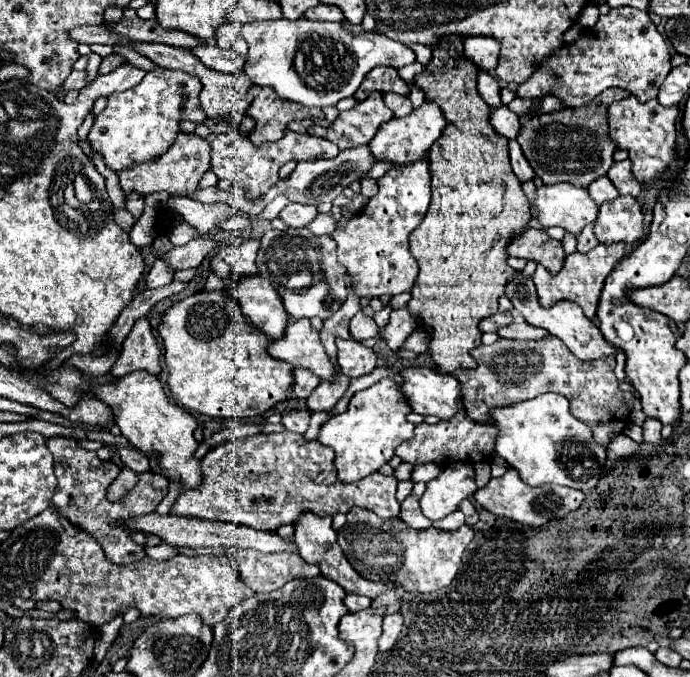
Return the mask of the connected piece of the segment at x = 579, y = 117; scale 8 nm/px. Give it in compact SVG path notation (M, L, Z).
M607 88L597 94L587 106L579 108L563 108L559 112L539 114L529 118L517 136L521 150L535 170L535 174L545 184L555 182L571 182L575 186L587 186L599 176L605 176L613 164L615 146L607 138L607 108L609 104L627 98L629 90Z

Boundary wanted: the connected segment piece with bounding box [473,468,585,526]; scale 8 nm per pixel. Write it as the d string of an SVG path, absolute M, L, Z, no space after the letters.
M509 468L501 478L491 478L485 488L481 488L473 494L473 498L475 498L475 502L479 502L485 510L493 512L495 516L511 518L515 522L523 522L523 524L531 524L531 526L543 526L549 520L563 518L569 512L577 510L581 506L581 502L585 500L585 494L575 488L557 486L557 484L531 488L521 480L521 476L515 468Z

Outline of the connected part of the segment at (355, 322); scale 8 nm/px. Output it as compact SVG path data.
M357 312L353 318L351 318L351 324L349 324L349 332L351 332L351 338L353 340L367 340L367 338L377 338L379 334L379 326L375 324L373 318L365 316L363 312Z

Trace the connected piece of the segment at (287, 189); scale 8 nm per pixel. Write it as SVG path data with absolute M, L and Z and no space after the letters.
M359 146L359 148L349 148L349 150L341 150L335 158L329 160L309 160L309 162L299 162L297 168L293 170L293 174L289 176L287 182L279 180L267 194L267 200L273 200L279 194L287 194L287 198L291 202L299 202L299 204L321 204L321 202L333 202L345 188L349 186L349 182L361 180L371 166L375 164L375 156L369 150L369 146Z

